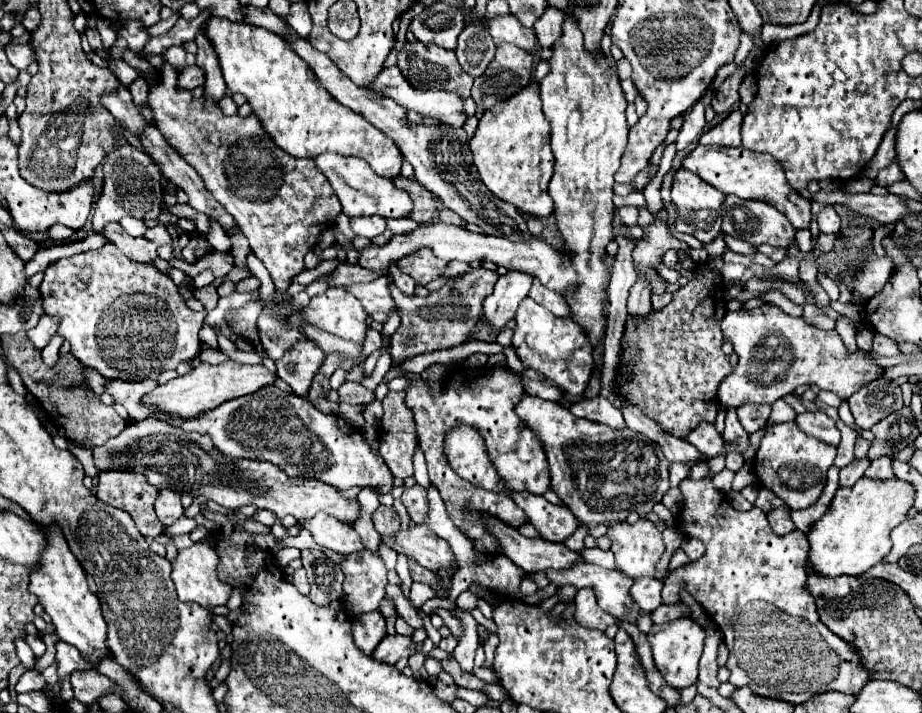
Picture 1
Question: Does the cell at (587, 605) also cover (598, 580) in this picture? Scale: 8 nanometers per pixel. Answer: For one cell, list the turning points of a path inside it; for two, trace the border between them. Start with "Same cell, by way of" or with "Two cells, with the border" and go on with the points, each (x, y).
Two cells, with the border (578, 591), (581, 588), (593, 589), (598, 605), (616, 619)

